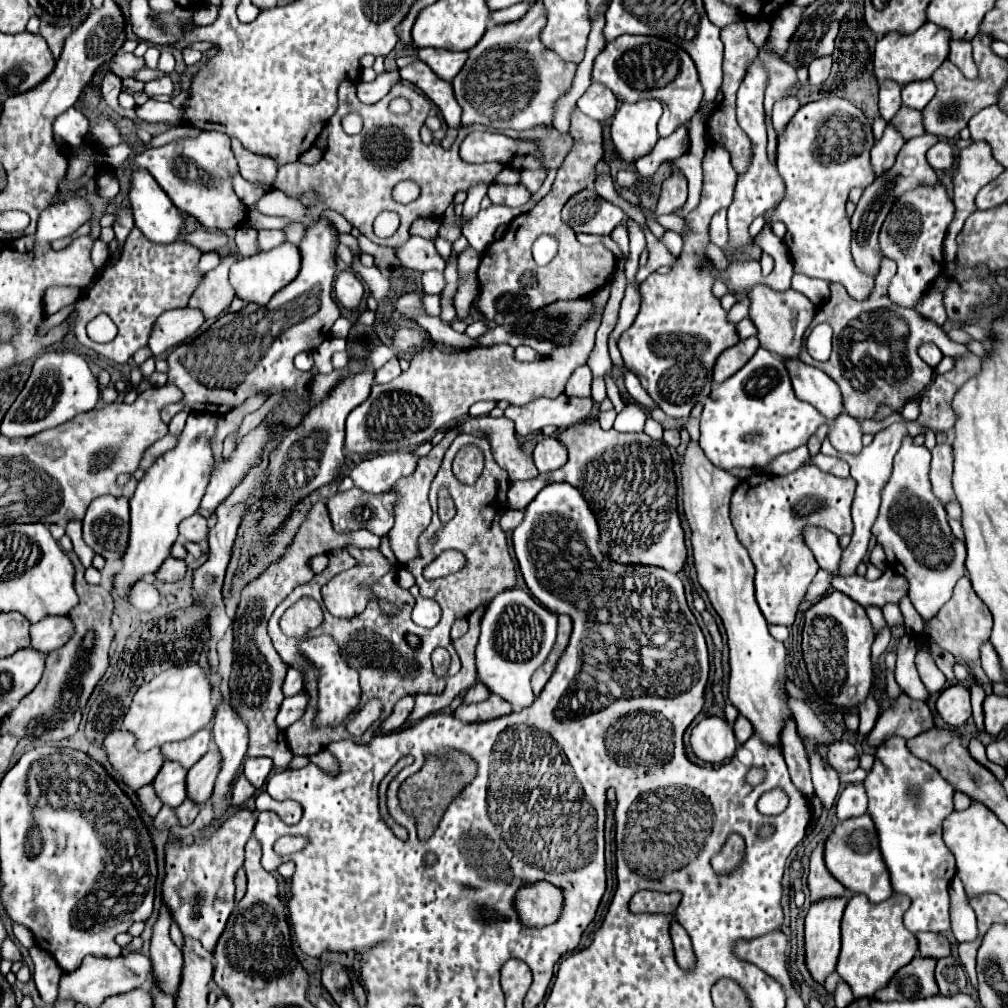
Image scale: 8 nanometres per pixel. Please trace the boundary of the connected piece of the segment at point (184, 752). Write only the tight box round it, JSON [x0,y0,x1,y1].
[160,727,212,769]

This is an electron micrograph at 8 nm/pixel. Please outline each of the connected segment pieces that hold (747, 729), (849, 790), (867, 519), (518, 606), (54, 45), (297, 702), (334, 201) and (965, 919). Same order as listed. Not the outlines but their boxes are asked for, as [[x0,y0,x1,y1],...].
[[734,717,754,745],[836,785,868,819],[822,421,908,575],[476,587,558,711],[40,25,72,60],[276,691,308,731],[274,81,504,247],[950,876,978,943]]

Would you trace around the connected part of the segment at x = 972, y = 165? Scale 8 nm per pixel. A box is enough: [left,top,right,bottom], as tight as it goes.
[944,141,1004,263]

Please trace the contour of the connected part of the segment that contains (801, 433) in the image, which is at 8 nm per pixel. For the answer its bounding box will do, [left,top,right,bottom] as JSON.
[700,349,828,469]

